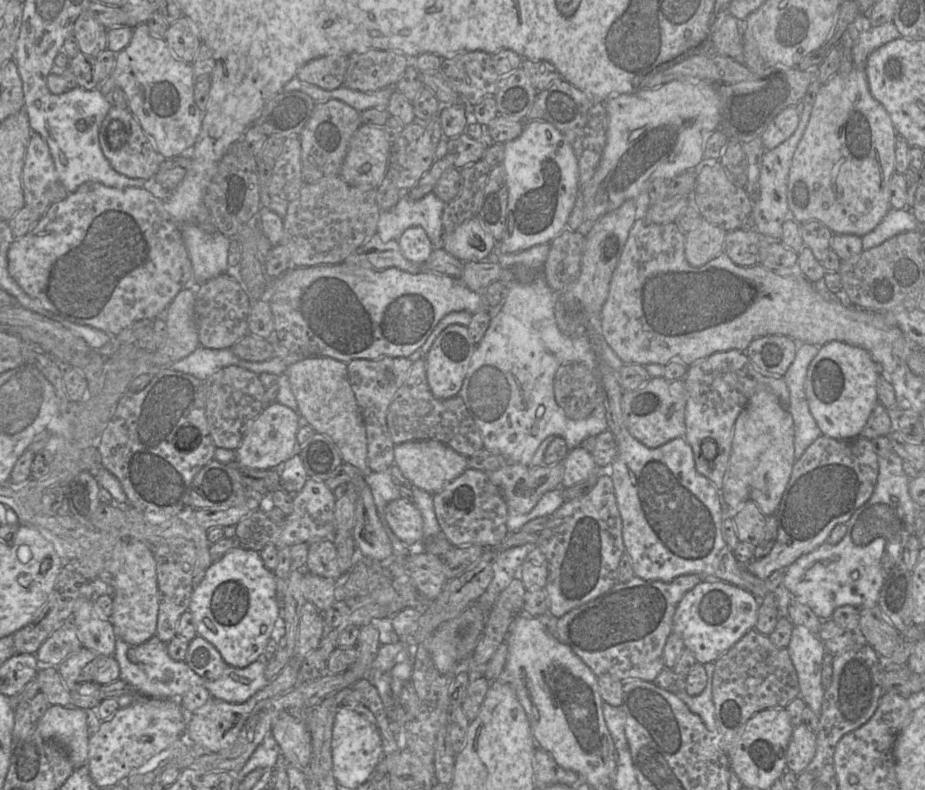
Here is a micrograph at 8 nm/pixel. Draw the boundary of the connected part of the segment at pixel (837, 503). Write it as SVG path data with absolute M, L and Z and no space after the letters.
M820 435L796 460L782 499L775 513L778 521L777 539L768 555L745 564L747 570L761 580L781 568L788 568L801 556L827 542L831 531L840 523L847 523L854 512L872 496L879 475L879 456L872 440L858 435L849 439L834 439Z

